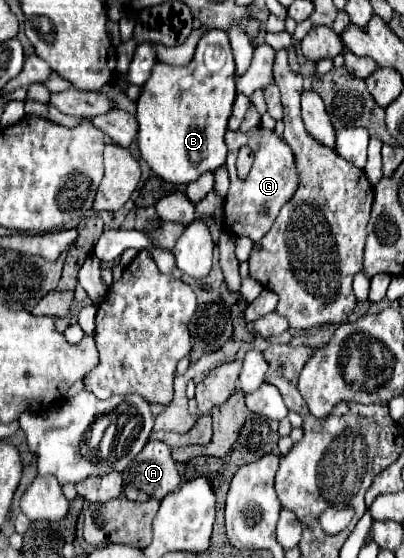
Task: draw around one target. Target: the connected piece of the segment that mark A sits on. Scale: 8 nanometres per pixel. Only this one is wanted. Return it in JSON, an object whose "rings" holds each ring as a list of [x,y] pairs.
{"rings":[[[161,440],[147,442],[147,446],[139,452],[139,458],[135,458],[135,462],[131,462],[131,466],[127,466],[127,470],[123,470],[125,494],[127,494],[127,498],[137,500],[137,502],[147,502],[151,498],[161,500],[165,494],[179,488],[179,484],[181,484],[181,476],[171,458],[171,448]]]}

